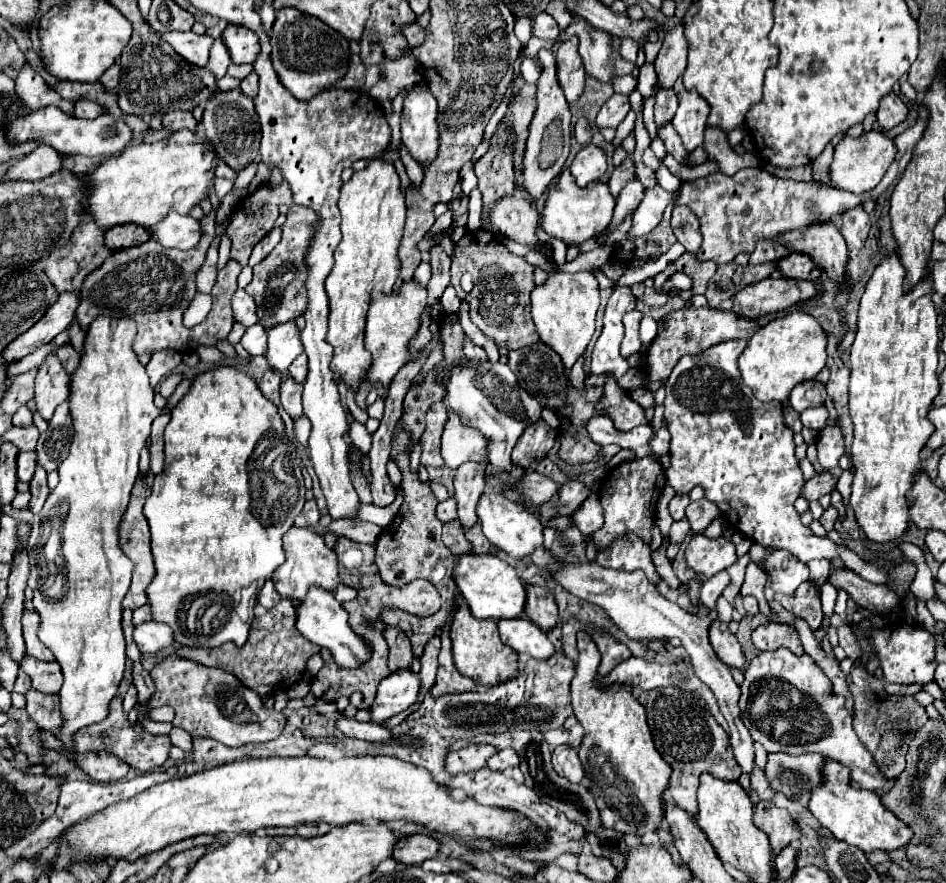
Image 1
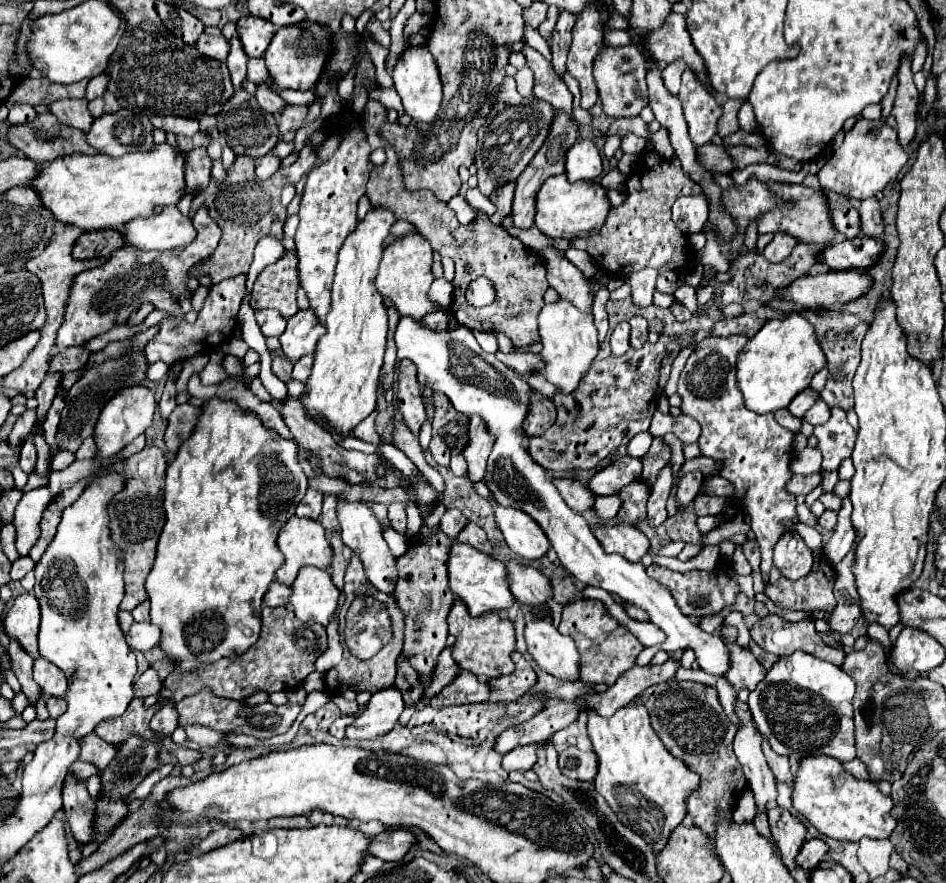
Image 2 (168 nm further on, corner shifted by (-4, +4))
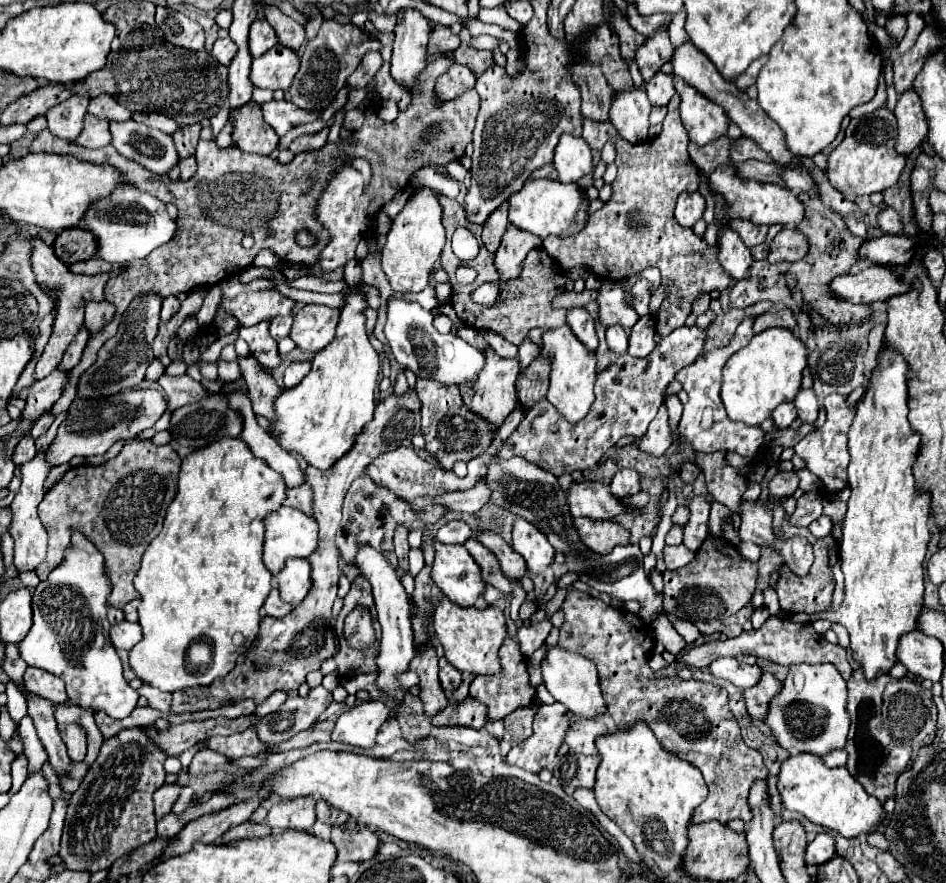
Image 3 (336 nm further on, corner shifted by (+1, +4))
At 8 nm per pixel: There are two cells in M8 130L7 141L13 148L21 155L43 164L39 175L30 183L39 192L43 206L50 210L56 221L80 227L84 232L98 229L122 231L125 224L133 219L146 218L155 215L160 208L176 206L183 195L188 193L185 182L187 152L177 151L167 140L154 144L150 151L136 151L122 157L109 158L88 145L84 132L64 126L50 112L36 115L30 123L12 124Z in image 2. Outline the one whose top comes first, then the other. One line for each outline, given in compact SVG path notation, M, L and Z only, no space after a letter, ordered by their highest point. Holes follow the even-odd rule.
M43 113L35 116L30 123L12 124L7 131L7 141L13 148L18 150L21 155L37 160L38 163L54 161L59 157L80 153L83 155L94 155L96 149L90 147L84 136L84 132L75 128L64 126L53 113Z
M164 141L164 143L154 144L150 151L136 151L123 155L122 157L109 158L105 155L96 152L94 155L83 155L80 153L74 153L71 155L66 155L64 157L59 157L51 162L46 162L43 164L43 169L40 170L39 175L36 176L35 180L32 180L30 185L39 192L40 199L42 199L43 206L50 210L50 213L55 216L56 221L61 221L66 225L72 225L80 227L86 231L95 231L98 229L115 229L118 231L124 230L125 224L129 223L133 219L146 218L146 216L155 215L160 208L173 207L179 203L183 195L188 193L187 184L185 182L185 168L187 164L187 152L177 151L173 145Z

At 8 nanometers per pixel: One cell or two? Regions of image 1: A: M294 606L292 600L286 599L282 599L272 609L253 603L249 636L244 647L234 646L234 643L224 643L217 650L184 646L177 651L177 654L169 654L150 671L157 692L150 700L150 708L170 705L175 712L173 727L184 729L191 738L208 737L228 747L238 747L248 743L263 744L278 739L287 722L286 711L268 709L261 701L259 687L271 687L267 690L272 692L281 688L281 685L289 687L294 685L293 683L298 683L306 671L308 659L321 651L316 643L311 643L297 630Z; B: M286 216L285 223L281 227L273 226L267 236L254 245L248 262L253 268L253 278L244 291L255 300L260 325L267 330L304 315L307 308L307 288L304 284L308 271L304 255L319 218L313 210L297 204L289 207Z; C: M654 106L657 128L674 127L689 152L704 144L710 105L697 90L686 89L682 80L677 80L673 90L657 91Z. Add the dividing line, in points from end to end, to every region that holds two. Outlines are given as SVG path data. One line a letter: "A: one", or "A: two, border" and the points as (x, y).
A: two, border (175, 654), (182, 658), (189, 658), (204, 666), (227, 670), (243, 685), (258, 691)
B: two, border (281, 227), (281, 236), (277, 244), (259, 262), (251, 267)
C: two, border (672, 90), (678, 98), (678, 105), (671, 124)

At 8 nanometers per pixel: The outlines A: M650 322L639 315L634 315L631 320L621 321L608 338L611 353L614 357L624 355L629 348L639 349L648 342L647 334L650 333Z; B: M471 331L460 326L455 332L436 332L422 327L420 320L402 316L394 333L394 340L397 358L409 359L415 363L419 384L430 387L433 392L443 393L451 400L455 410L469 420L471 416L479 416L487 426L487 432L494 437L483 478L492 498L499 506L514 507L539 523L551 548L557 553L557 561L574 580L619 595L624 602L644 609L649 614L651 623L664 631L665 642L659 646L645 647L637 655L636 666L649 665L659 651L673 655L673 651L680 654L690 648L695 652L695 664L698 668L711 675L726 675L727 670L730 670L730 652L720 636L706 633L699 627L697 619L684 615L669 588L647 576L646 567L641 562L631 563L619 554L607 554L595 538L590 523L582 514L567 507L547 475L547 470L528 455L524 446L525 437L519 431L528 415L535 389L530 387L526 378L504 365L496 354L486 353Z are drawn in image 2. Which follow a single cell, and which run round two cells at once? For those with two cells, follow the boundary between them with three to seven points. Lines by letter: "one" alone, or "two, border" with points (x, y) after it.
A: two, border (628, 320), (629, 334), (630, 347)
B: one

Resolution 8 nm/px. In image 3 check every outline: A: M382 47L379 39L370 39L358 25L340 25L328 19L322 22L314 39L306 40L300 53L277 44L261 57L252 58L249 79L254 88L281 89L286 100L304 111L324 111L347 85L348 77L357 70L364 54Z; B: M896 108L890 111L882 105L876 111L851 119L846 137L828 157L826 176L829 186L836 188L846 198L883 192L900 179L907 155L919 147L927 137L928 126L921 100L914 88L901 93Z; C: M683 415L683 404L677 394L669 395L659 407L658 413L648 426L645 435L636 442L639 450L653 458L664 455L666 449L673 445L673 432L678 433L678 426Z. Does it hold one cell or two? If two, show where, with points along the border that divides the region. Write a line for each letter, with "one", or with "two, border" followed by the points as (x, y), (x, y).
A: two, border (299, 53), (299, 66), (292, 82), (284, 91)
B: two, border (893, 111), (897, 126), (894, 148), (905, 156)
C: two, border (663, 403), (668, 413), (668, 425), (672, 432)

